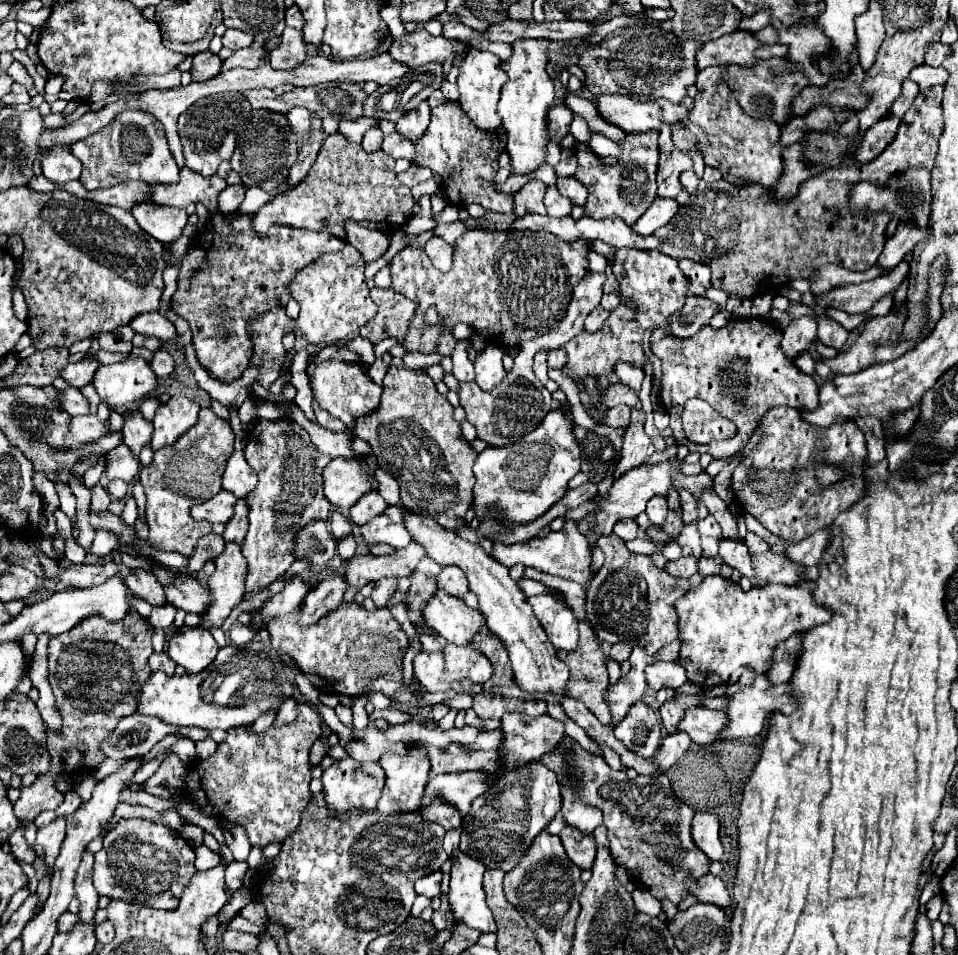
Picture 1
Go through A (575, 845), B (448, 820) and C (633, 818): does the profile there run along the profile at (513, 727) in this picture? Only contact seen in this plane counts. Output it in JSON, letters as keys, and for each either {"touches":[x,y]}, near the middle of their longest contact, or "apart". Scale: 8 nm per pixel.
{"A":"apart","B":"apart","C":{"touches":[553,749]}}

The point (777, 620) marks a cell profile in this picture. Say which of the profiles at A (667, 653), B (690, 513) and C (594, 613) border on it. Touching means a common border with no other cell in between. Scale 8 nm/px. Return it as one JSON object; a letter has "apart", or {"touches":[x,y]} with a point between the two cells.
{"A":{"touches":[679,648]},"B":"apart","C":{"touches":[678,611]}}

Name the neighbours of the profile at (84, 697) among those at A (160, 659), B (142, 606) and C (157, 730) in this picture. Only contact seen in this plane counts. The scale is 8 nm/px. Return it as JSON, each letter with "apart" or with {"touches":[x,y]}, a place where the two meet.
{"A":{"touches":[149,663]},"B":{"touches":[139,614]},"C":{"touches":[113,732]}}

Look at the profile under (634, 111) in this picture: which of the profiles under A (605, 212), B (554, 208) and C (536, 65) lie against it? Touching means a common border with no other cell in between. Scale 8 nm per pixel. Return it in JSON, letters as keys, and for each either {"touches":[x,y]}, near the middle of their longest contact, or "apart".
{"A":{"touches":[643,132]},"B":"apart","C":"apart"}

